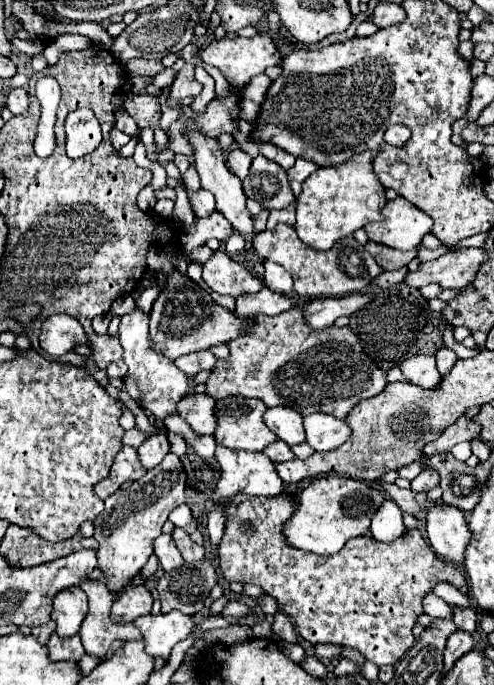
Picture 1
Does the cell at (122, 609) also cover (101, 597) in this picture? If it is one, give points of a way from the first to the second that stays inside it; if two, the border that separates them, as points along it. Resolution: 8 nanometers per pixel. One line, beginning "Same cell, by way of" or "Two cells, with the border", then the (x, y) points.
Two cells, with the border (116, 595), (114, 604), (112, 605), (110, 611), (110, 617), (115, 622), (118, 623), (126, 624), (127, 622), (134, 622)

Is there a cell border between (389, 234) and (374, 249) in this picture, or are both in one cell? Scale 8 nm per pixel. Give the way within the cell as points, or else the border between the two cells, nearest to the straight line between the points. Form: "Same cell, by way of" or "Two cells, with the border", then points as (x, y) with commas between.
Two cells, with the border (370, 241), (386, 245), (386, 247), (391, 247), (392, 249), (399, 249), (402, 251), (417, 249)

